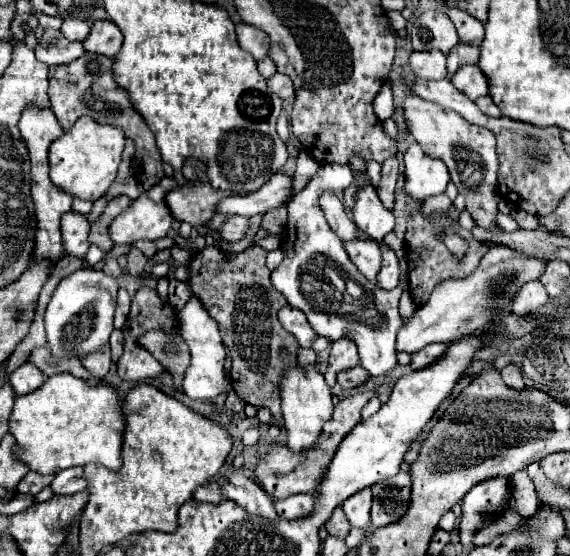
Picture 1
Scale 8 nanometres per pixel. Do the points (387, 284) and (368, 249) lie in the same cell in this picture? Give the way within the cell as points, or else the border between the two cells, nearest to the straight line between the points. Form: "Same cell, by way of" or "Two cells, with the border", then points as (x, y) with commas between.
Two cells, with the border (379, 285), (379, 273), (380, 268), (382, 268), (383, 262), (381, 247), (382, 244)

